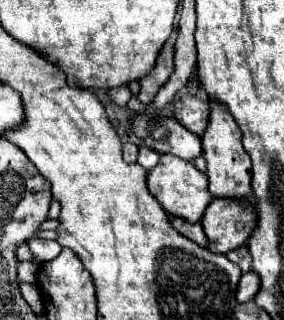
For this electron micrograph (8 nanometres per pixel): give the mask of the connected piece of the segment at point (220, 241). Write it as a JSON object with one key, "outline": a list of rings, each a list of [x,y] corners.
{"outline":[[[212,199],[200,221],[208,239],[206,249],[224,255],[240,247],[252,233],[252,227],[256,225],[254,219],[250,201]]]}

